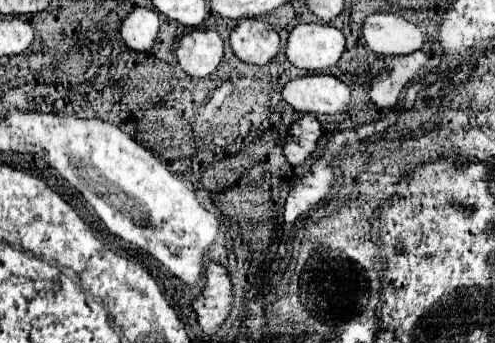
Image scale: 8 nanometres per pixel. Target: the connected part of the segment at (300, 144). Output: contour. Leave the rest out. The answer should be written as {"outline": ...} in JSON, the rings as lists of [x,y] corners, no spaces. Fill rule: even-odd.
{"outline":[[[303,115],[297,123],[291,125],[285,141],[285,157],[293,167],[303,165],[313,157],[317,143],[323,135],[321,123],[313,115]]]}

